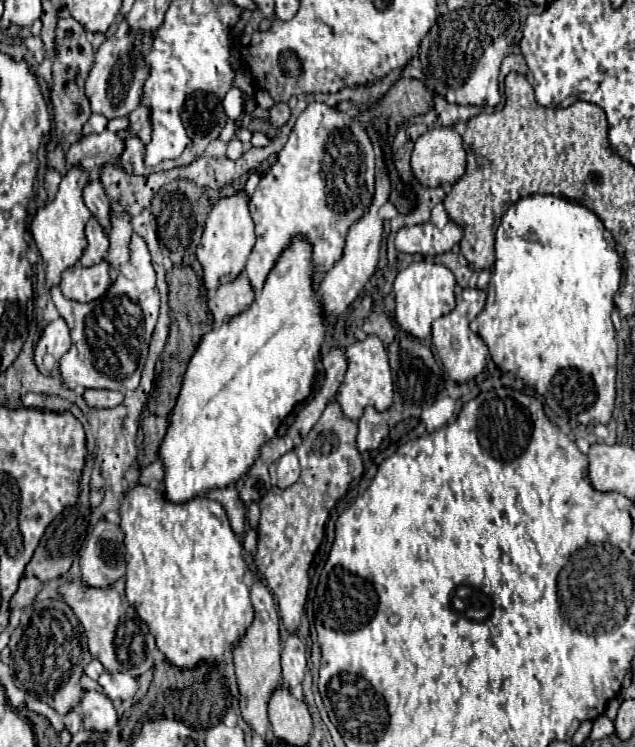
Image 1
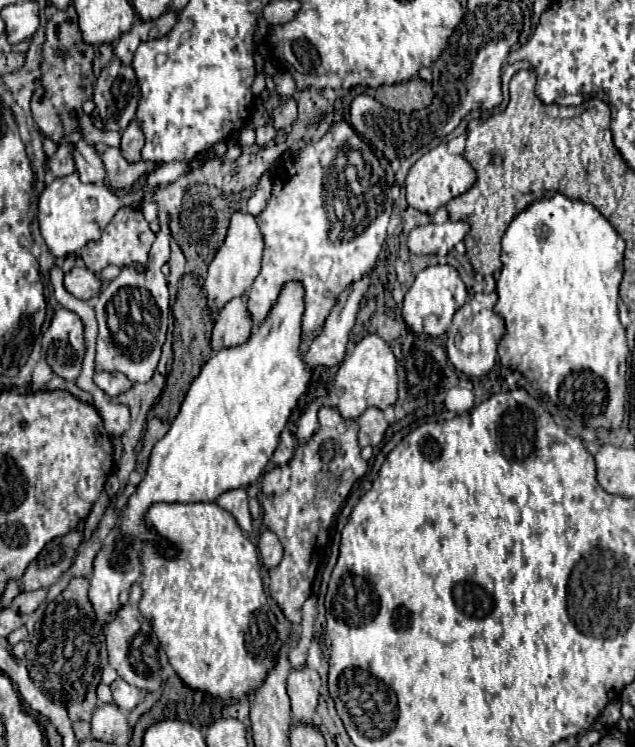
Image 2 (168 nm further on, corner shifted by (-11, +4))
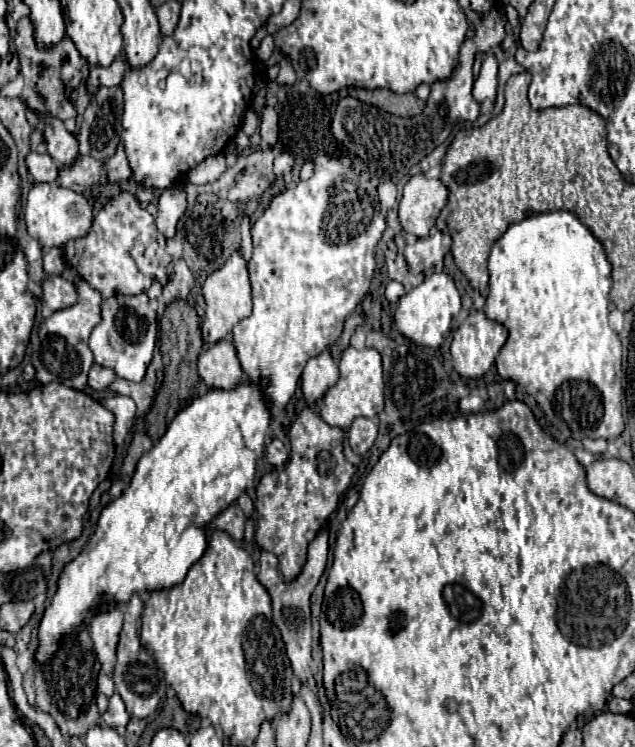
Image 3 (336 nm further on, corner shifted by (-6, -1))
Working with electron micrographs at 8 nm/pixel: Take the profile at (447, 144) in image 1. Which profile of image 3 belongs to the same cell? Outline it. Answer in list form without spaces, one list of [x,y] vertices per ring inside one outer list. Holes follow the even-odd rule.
[[[422,173],[414,175],[402,193],[398,219],[402,229],[414,237],[426,237],[446,205],[448,189],[438,179],[426,179]]]

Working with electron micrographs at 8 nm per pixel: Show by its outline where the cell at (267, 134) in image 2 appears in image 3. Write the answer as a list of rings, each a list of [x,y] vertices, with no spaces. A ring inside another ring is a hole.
[[[250,107],[248,111],[246,111],[246,115],[244,115],[244,125],[242,125],[242,131],[246,133],[246,135],[251,136],[258,129],[258,125],[260,125],[260,121],[258,121],[258,115],[256,115],[256,111]]]

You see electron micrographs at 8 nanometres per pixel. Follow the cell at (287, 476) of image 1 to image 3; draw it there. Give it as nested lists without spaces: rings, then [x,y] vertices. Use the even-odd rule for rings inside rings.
[[[274,439],[266,447],[266,457],[274,467],[282,467],[288,461],[288,451],[286,451],[286,447],[284,447],[284,443],[280,439]]]

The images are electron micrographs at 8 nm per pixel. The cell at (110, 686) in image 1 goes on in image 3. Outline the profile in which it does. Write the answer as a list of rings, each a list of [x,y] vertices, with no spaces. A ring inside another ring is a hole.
[[[114,693],[114,695],[110,697],[110,707],[108,707],[108,711],[102,715],[102,723],[104,723],[106,727],[122,729],[122,727],[128,725],[128,721],[130,721],[130,715],[128,715],[128,711],[126,711],[120,695]]]

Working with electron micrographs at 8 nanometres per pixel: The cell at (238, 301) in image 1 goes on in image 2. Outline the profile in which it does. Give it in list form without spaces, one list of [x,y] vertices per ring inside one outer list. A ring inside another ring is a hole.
[[[245,296],[233,298],[217,314],[217,320],[213,326],[213,336],[211,336],[213,350],[245,342],[249,338],[251,330],[253,330],[253,318],[247,310]]]

